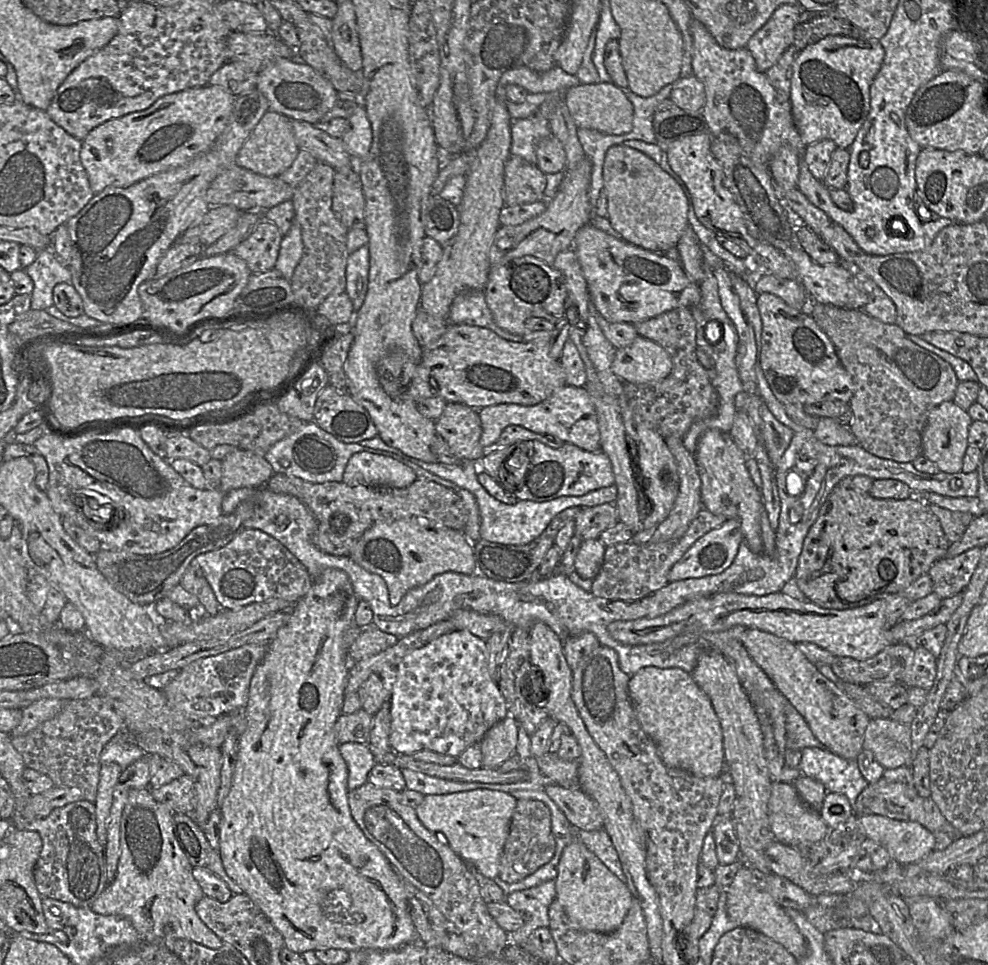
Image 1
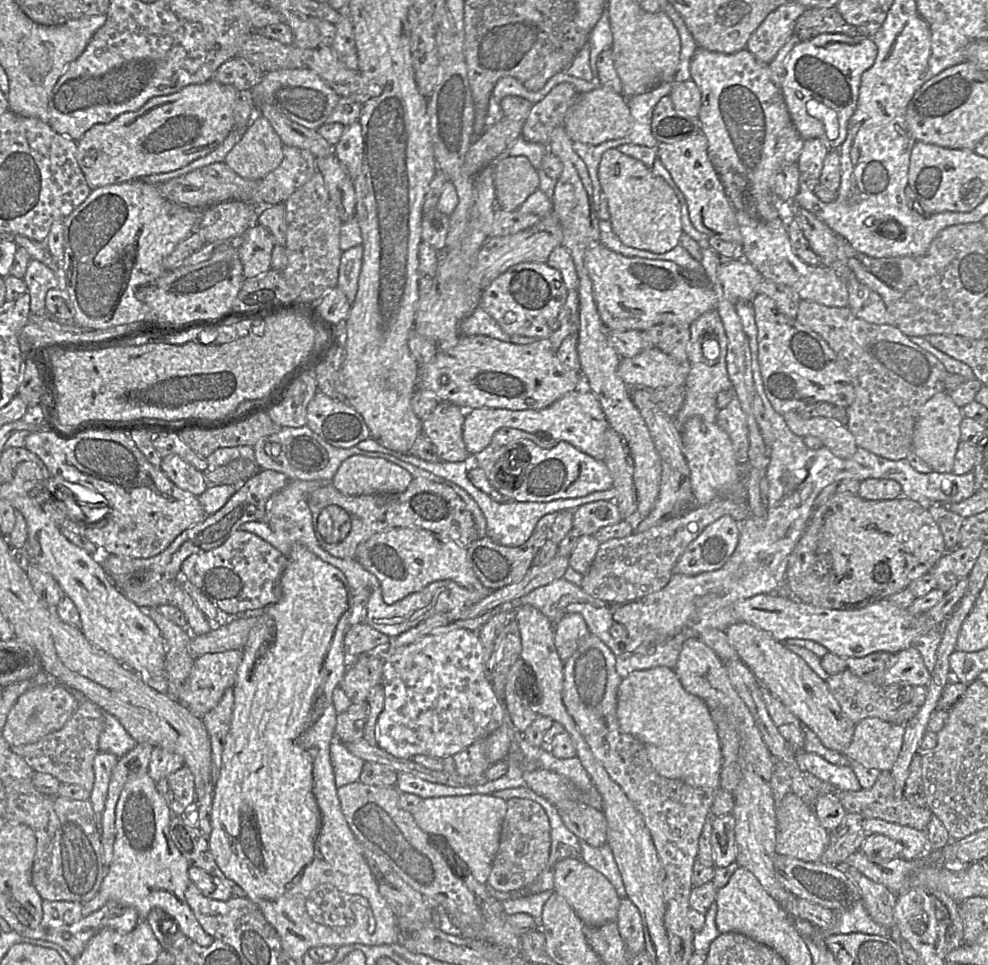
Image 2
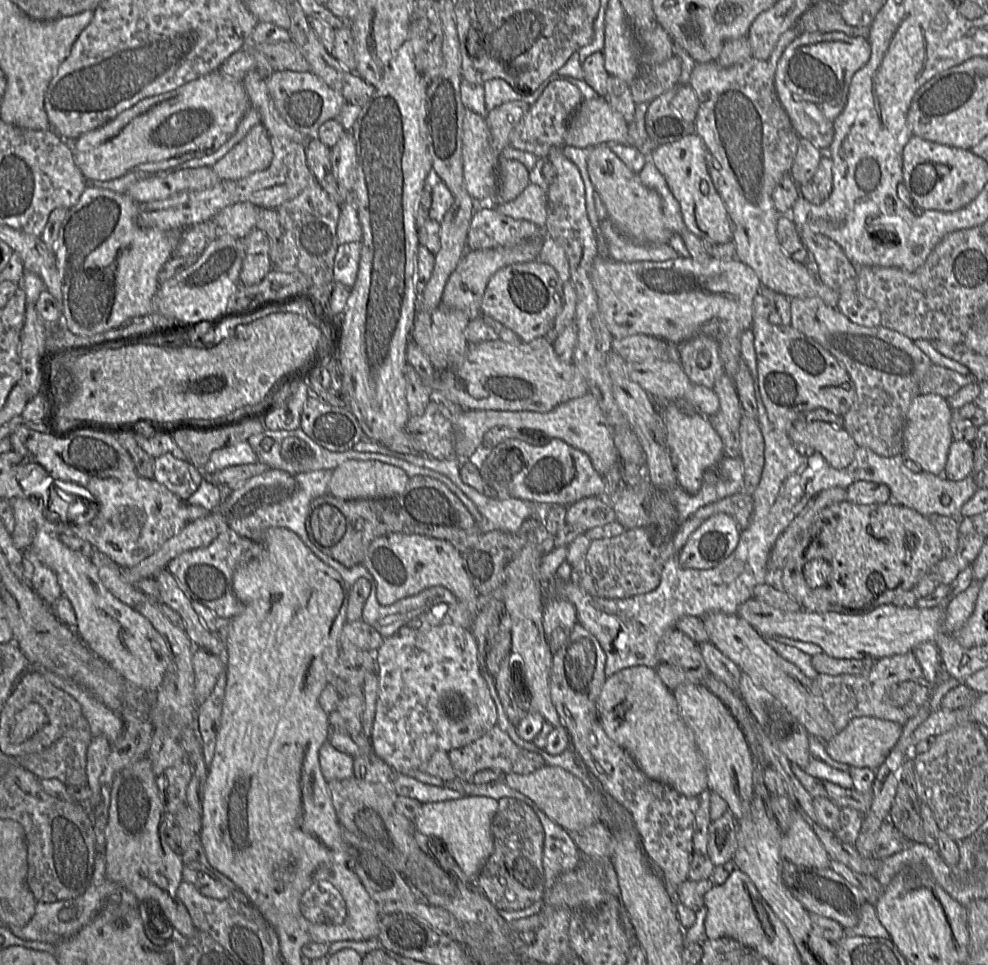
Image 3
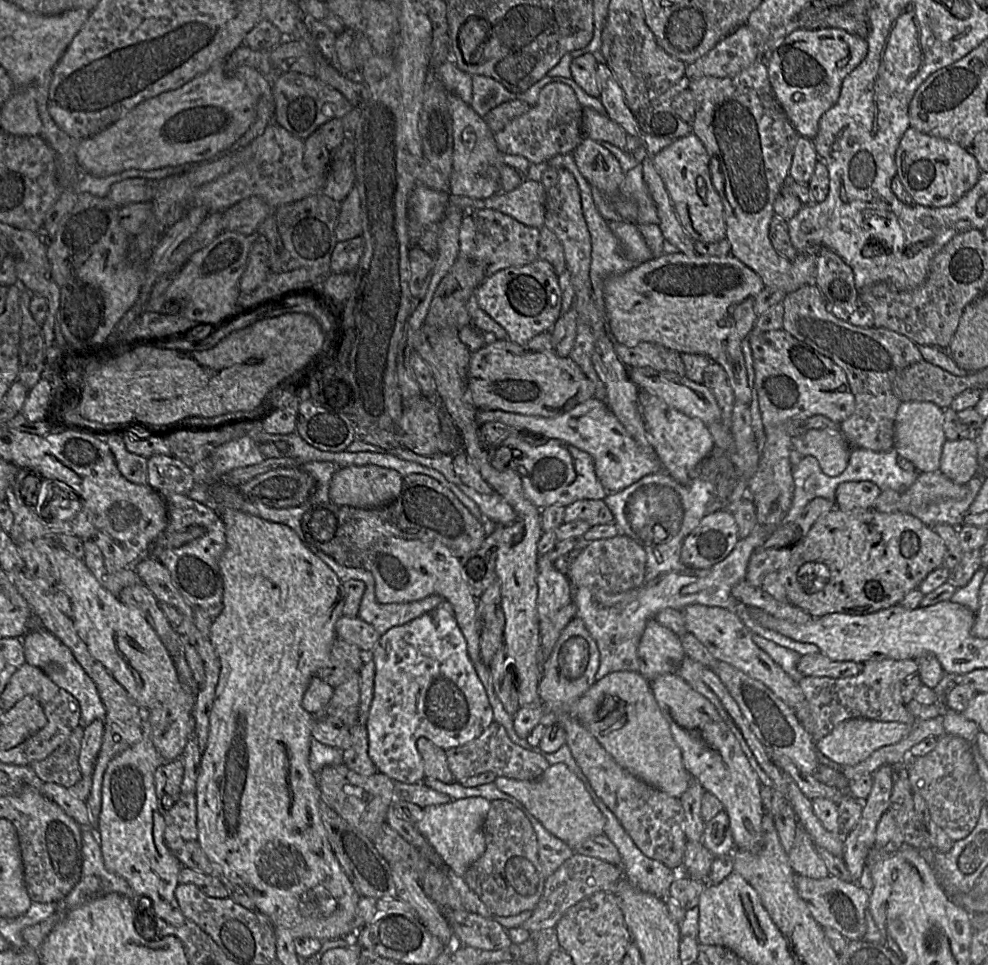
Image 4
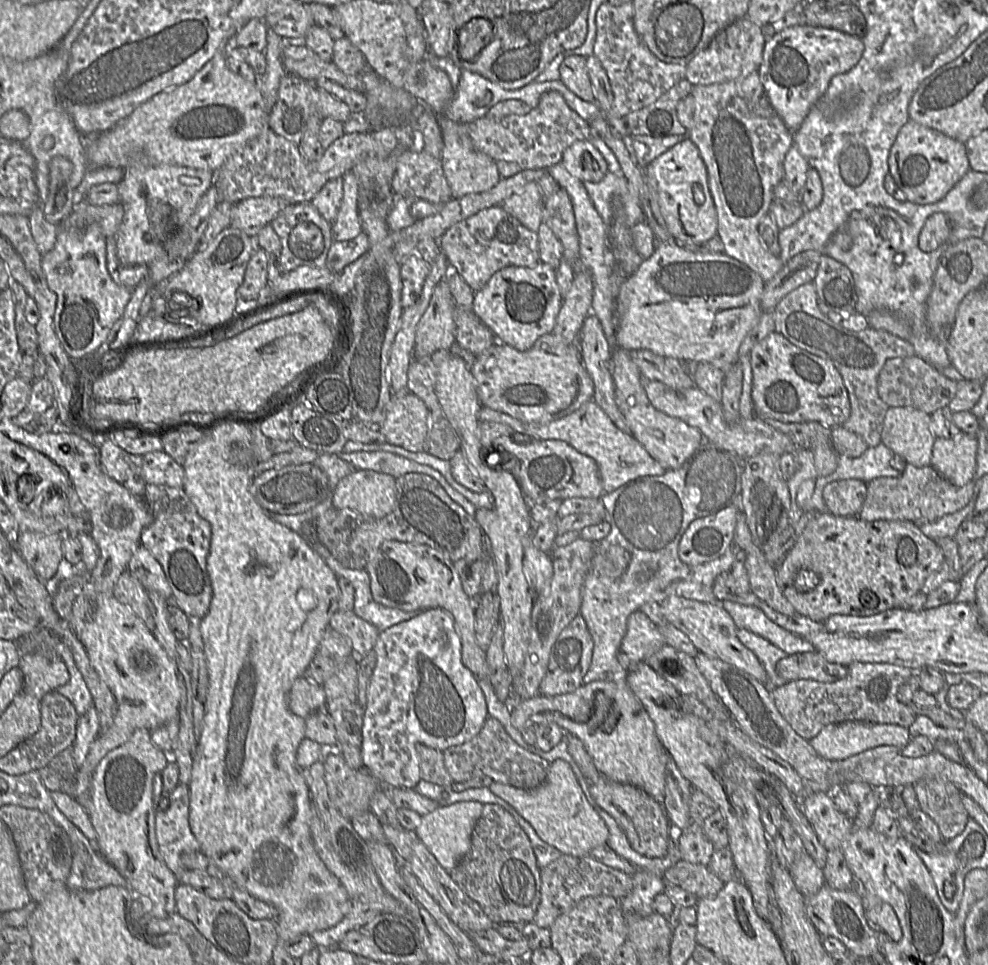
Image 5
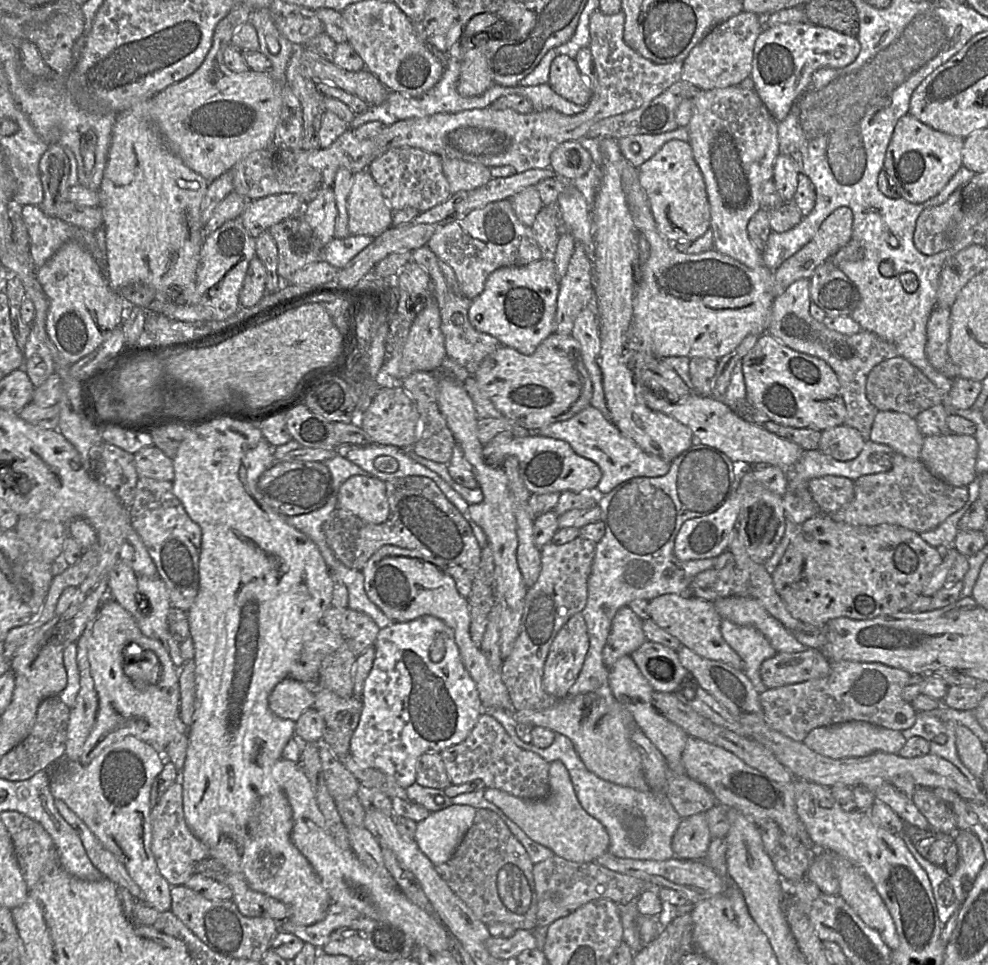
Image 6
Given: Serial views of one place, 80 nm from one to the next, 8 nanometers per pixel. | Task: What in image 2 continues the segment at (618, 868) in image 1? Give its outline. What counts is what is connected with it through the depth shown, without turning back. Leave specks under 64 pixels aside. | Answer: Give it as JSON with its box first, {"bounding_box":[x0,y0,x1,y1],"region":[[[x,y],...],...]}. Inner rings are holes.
{"bounding_box":[580,841,625,898],"region":[[[580,841],[582,849],[582,860],[603,874],[615,887],[620,898],[625,898],[625,887],[623,884],[621,873],[615,862],[611,847],[608,843],[593,847],[584,841]]]}

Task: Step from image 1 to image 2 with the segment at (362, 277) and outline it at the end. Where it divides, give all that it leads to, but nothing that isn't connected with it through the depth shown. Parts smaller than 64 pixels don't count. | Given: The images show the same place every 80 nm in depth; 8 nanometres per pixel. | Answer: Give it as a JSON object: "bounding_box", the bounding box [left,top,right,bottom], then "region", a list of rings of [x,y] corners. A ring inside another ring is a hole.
{"bounding_box":[337,245,363,304],"region":[[[357,245],[343,251],[338,270],[337,287],[352,304],[358,289],[358,278],[362,267],[363,246]]]}

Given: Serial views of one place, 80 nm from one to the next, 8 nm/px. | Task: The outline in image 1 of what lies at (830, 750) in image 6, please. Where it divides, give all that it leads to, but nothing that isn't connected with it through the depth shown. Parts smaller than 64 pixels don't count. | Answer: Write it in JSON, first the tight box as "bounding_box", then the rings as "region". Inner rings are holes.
{"bounding_box":[863,718,911,770],"region":[[[889,718],[871,719],[865,730],[863,749],[873,752],[885,770],[906,766],[911,757],[911,729]]]}

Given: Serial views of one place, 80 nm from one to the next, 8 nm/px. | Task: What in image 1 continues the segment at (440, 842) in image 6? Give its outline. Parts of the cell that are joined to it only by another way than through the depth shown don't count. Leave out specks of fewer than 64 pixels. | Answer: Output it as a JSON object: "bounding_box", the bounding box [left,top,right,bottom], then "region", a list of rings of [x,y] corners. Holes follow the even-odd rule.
{"bounding_box":[417,789,517,879],"region":[[[476,789],[451,794],[426,795],[417,806],[421,823],[439,835],[464,861],[489,879],[498,878],[499,862],[509,835],[512,814],[517,800],[506,792]]]}

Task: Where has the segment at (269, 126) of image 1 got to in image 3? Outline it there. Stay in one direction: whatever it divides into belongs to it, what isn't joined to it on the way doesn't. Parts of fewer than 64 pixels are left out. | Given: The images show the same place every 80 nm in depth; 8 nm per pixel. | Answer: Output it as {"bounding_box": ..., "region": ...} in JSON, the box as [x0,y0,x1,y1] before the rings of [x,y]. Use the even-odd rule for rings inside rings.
{"bounding_box":[212,123,272,180],"region":[[[258,123],[212,169],[222,180],[238,180],[266,169],[272,158],[270,135],[265,126]]]}

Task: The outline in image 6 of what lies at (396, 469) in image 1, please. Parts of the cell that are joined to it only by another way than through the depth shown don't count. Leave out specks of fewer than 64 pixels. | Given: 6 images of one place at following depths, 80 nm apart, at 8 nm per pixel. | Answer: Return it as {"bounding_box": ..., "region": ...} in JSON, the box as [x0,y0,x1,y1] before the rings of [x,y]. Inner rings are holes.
{"bounding_box":[337,475,390,523],"region":[[[373,475],[351,476],[339,489],[337,508],[352,512],[366,523],[386,521],[390,513],[386,482]]]}

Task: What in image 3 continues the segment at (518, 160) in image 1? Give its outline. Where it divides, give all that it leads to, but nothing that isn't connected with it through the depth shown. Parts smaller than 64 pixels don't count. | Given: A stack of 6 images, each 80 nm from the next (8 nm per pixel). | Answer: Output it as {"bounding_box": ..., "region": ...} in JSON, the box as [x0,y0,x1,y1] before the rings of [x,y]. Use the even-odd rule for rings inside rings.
{"bounding_box":[496,158,530,200],"region":[[[499,158],[497,166],[498,189],[496,200],[514,200],[530,183],[529,170],[520,162]]]}

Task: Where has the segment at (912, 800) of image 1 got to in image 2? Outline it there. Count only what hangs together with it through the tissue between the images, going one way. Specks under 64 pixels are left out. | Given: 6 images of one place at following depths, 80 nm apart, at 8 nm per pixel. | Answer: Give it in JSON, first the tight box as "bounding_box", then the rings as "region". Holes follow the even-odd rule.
{"bounding_box":[801,771,934,831],"region":[[[801,771],[806,784],[819,796],[831,796],[836,798],[847,812],[859,814],[863,819],[880,819],[889,823],[911,827],[925,831],[934,814],[927,807],[918,807],[908,802],[903,792],[896,791],[895,781],[890,772],[881,772],[876,783],[869,789],[859,791],[843,791],[832,784],[823,781],[809,772]]]}

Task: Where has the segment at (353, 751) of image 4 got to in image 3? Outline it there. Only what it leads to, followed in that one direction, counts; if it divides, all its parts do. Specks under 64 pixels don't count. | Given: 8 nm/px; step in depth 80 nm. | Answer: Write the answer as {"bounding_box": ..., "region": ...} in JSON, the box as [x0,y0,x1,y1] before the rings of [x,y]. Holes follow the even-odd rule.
{"bounding_box":[353,733,395,783],"region":[[[360,733],[353,741],[359,746],[358,755],[353,757],[353,776],[371,783],[391,781],[395,773],[375,755],[370,739]]]}

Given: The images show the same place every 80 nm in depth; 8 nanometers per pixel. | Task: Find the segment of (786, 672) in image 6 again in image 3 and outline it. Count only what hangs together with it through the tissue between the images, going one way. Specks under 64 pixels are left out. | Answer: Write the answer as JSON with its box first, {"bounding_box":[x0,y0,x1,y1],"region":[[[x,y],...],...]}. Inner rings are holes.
{"bounding_box":[811,652,876,676],"region":[[[824,652],[812,656],[811,664],[819,674],[837,676],[867,675],[873,668],[876,660],[872,658],[863,659],[838,659],[825,654]]]}

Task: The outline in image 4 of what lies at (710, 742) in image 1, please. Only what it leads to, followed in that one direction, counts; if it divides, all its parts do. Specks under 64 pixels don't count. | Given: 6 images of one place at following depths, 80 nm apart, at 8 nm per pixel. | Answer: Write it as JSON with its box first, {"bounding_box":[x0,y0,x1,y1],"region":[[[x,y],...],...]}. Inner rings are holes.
{"bounding_box":[569,671,693,798],"region":[[[618,671],[597,680],[588,691],[569,705],[569,715],[584,725],[602,747],[624,769],[647,784],[678,798],[693,778],[685,769],[681,749],[671,734],[670,726],[654,697],[650,681],[636,671]]]}

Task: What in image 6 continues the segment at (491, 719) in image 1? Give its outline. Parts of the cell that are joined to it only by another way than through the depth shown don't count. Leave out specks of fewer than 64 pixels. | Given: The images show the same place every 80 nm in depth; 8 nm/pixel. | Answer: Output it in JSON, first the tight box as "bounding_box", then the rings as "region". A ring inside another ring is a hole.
{"bounding_box":[349,615,484,789],"region":[[[424,615],[408,622],[392,623],[386,628],[379,630],[375,645],[375,658],[369,675],[367,676],[362,692],[362,711],[357,728],[355,729],[349,747],[350,756],[360,764],[378,769],[389,775],[400,786],[406,789],[416,781],[416,762],[418,758],[428,752],[441,753],[445,749],[464,741],[477,723],[480,715],[484,712],[475,681],[462,662],[459,648],[454,640],[452,630],[440,619]],[[449,635],[448,651],[439,662],[433,662],[430,658],[430,648],[439,636]]]}

